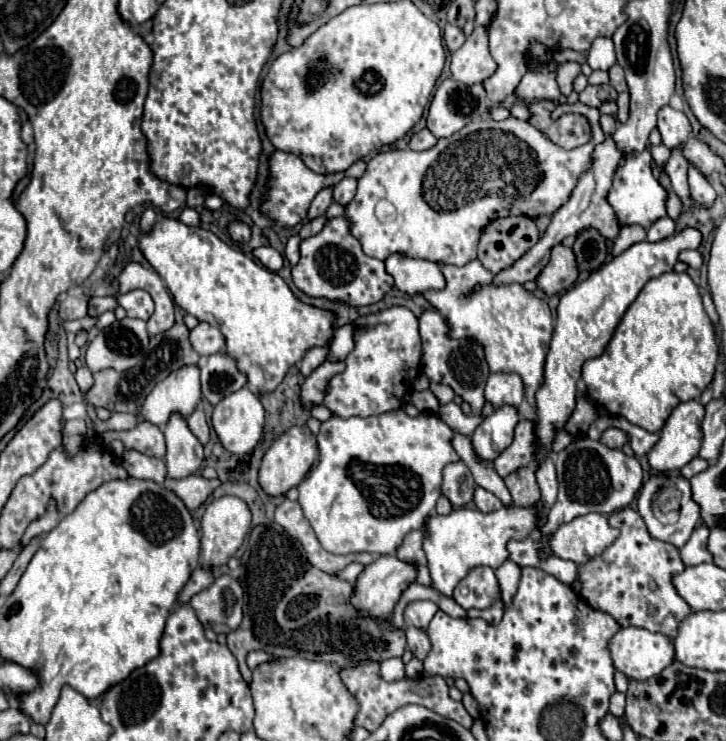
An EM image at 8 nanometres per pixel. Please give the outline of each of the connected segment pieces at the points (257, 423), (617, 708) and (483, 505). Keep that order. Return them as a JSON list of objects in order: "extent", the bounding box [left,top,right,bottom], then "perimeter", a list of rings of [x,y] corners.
[{"extent":[211,387,265,455],"perimeter":[[[247,387],[223,397],[215,407],[211,415],[211,425],[221,441],[221,445],[235,453],[235,455],[245,455],[253,451],[253,447],[259,443],[261,433],[263,433],[263,421],[265,421],[265,411],[261,407],[261,401],[255,393],[251,393]]]},{"extent":[609,691,625,717],"perimeter":[[[615,691],[615,695],[611,695],[609,711],[611,711],[615,717],[621,717],[621,715],[625,715],[625,695],[623,695],[623,693]]]},{"extent":[473,487,503,513],"perimeter":[[[477,487],[477,489],[475,489],[473,501],[475,501],[475,507],[477,507],[479,511],[483,511],[483,513],[491,513],[491,511],[503,507],[503,503],[501,503],[493,493],[489,493],[489,491],[483,489],[483,487]]]}]

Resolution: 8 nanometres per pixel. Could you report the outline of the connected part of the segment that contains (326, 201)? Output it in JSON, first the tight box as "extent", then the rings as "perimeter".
{"extent":[309,187,333,219],"perimeter":[[[325,187],[325,189],[321,189],[321,191],[315,195],[315,199],[313,199],[311,207],[309,207],[309,219],[315,219],[315,217],[319,217],[319,215],[325,215],[327,207],[329,207],[331,201],[333,201],[331,195],[333,195],[333,189],[331,189],[331,187]]]}

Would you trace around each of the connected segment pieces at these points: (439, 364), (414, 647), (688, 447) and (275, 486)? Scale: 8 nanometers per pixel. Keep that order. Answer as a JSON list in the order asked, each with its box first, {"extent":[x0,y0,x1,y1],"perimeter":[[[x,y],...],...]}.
[{"extent":[419,311,489,415],"perimeter":[[[425,311],[419,319],[419,331],[423,339],[423,373],[441,385],[449,385],[465,403],[471,405],[473,415],[481,415],[485,397],[483,389],[489,377],[489,367],[485,361],[483,345],[475,339],[451,339],[449,337],[449,323],[437,311]]]},{"extent":[405,627,431,659],"perimeter":[[[407,627],[405,633],[407,633],[407,649],[413,653],[413,657],[425,659],[425,655],[431,651],[427,633],[423,629],[415,629],[415,627]]]},{"extent":[649,399,705,473],"perimeter":[[[691,399],[687,403],[679,403],[665,427],[661,429],[661,435],[659,435],[659,441],[655,443],[655,447],[649,451],[649,463],[655,471],[659,473],[669,473],[673,469],[681,469],[683,465],[687,465],[693,457],[697,457],[699,453],[699,447],[701,447],[701,441],[703,441],[703,431],[701,431],[701,421],[703,421],[703,411],[705,407],[697,401],[697,399]]]},{"extent":[259,425,317,495],"perimeter":[[[307,425],[303,427],[291,427],[287,429],[281,437],[277,437],[273,441],[273,445],[265,451],[263,461],[261,461],[261,469],[259,469],[259,483],[263,487],[263,491],[267,495],[285,495],[291,487],[297,487],[307,471],[313,467],[313,463],[317,461],[317,437],[309,431]]]}]

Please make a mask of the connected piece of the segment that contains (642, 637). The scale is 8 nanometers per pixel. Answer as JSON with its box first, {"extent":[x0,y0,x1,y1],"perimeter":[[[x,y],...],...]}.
{"extent":[609,627,675,681],"perimeter":[[[641,627],[621,629],[611,639],[609,651],[611,651],[611,659],[613,659],[615,669],[625,673],[629,679],[639,679],[639,681],[645,681],[645,679],[651,679],[651,677],[659,675],[667,665],[671,665],[675,661],[673,641],[663,633],[651,633],[651,631],[641,629]]]}

